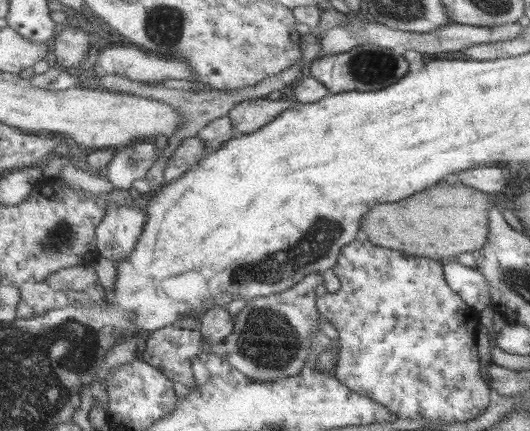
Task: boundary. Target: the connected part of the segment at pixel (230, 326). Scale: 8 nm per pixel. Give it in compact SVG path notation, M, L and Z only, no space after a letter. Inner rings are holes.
M216 306L202 318L202 332L209 344L223 344L235 333L237 320L227 306Z

